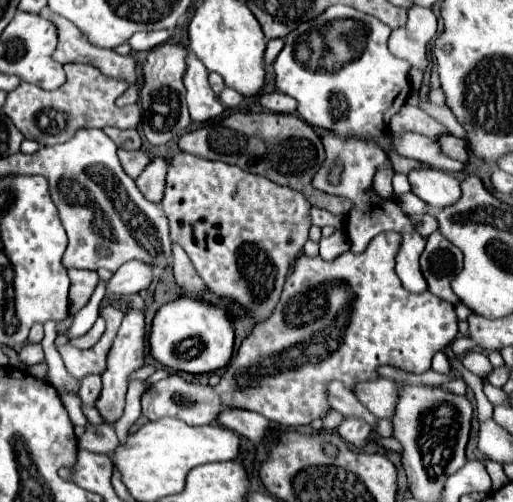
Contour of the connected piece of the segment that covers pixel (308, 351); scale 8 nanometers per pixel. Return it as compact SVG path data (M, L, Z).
M382 233L378 235L364 253L360 255L354 255L354 253L342 253L340 257L336 257L334 261L324 261L320 257L298 257L296 265L294 265L294 271L286 277L286 285L284 285L284 291L282 291L282 301L278 305L278 309L274 311L274 315L270 317L270 321L266 321L266 325L256 325L252 335L248 339L242 341L238 353L236 353L236 359L228 365L226 373L222 375L220 383L216 387L202 387L198 383L190 383L178 375L170 375L154 385L150 385L144 393L142 393L142 415L148 417L150 421L158 421L162 417L174 417L174 419L180 419L188 425L208 425L212 423L220 409L222 407L240 407L240 409L250 409L250 411L256 411L256 413L262 413L266 419L270 421L276 421L284 427L298 427L298 425L308 425L312 419L320 419L328 409L328 401L326 401L326 385L328 381L332 379L338 379L342 381L348 389L352 389L358 381L366 381L366 379L376 379L376 367L378 365L396 365L396 367L402 367L410 373L424 373L430 369L430 361L432 361L432 355L438 351L438 349L444 349L446 345L450 345L456 335L458 335L458 317L456 317L456 309L452 303L448 301L442 301L438 297L434 297L432 293L424 291L424 293L410 293L402 287L396 271L394 271L394 257L396 257L396 251L398 251L398 245L400 245L400 235L398 233Z

